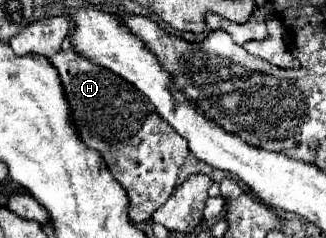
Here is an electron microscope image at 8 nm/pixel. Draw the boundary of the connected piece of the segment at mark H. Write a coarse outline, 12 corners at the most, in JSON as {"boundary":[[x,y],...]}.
{"boundary":[[73,49],[49,63],[81,141],[149,221],[187,141],[137,87]]}

